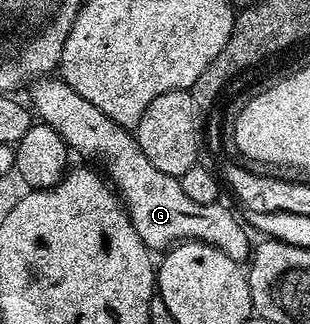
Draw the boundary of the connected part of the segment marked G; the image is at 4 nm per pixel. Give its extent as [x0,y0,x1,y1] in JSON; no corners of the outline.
[28,75,251,263]

